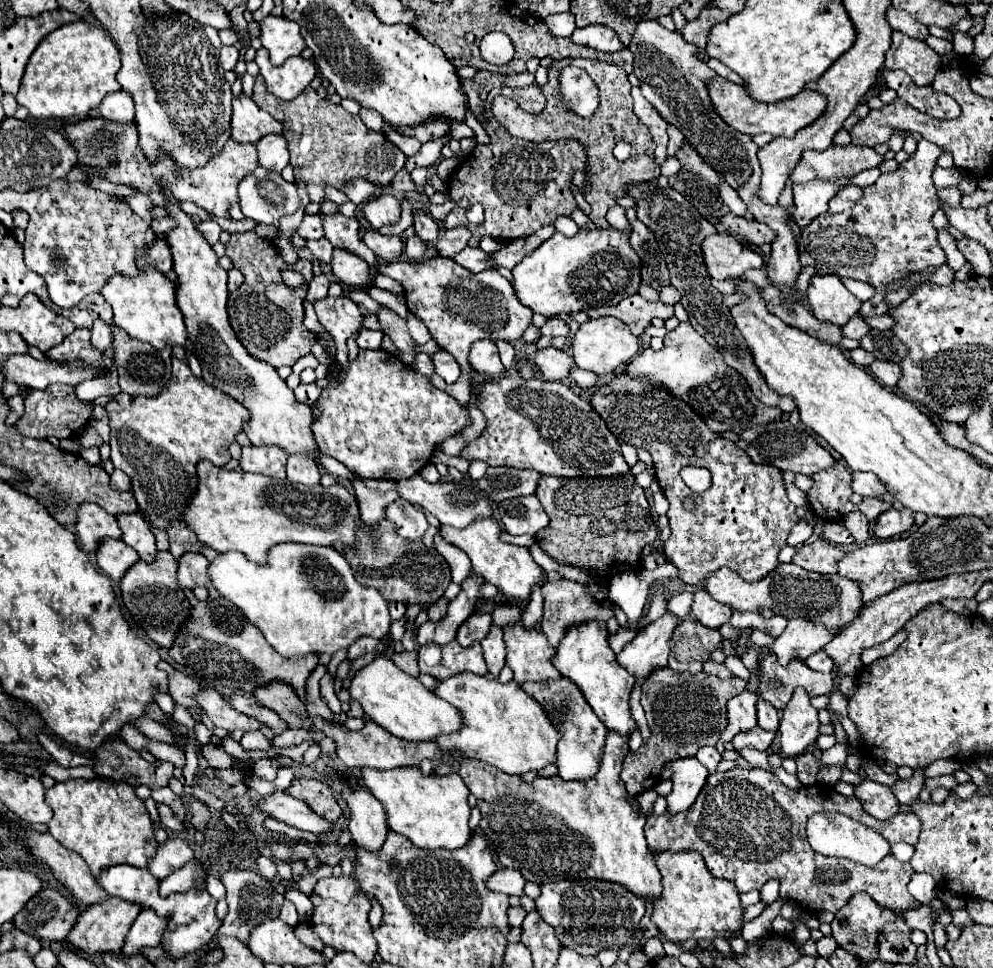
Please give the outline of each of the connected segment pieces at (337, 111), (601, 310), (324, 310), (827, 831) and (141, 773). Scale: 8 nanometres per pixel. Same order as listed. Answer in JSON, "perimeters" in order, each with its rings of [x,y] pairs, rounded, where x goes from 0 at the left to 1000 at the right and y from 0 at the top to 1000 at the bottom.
{"perimeters":[[[[260,77],[254,102],[276,123],[284,125],[286,142],[292,154],[292,170],[296,173],[296,185],[308,189],[312,206],[318,210],[328,206],[326,191],[344,195],[348,187],[359,183],[379,189],[381,193],[389,193],[409,168],[409,160],[393,148],[389,139],[371,133],[361,119],[352,119],[344,113],[344,108],[324,102],[314,90],[308,90],[294,104],[284,104],[268,94],[264,77]]],[[[645,303],[640,305],[634,305],[630,309],[626,309],[622,315],[606,315],[606,317],[596,317],[596,319],[590,319],[592,327],[600,330],[600,327],[610,327],[610,325],[616,325],[616,327],[622,327],[626,330],[636,346],[645,346],[659,327],[665,327],[665,330],[673,330],[677,327],[677,317],[675,315],[667,315],[665,311],[657,313],[657,311],[651,311]]],[[[350,307],[320,309],[316,311],[316,319],[318,319],[320,332],[324,334],[324,338],[338,352],[338,358],[340,358],[338,373],[344,378],[344,387],[347,387],[351,377],[349,350],[354,344],[365,340],[367,325],[363,317]]],[[[826,840],[826,842],[818,842],[812,854],[812,863],[814,869],[818,873],[818,877],[826,883],[838,883],[838,885],[852,885],[858,887],[862,892],[880,896],[884,894],[894,881],[896,881],[896,871],[892,867],[888,867],[886,861],[882,861],[880,856],[848,842],[848,840]]],[[[105,765],[97,776],[95,784],[95,799],[97,803],[107,803],[115,807],[129,807],[133,813],[149,811],[151,815],[163,815],[169,811],[169,805],[173,801],[173,790],[157,786],[151,790],[131,774],[123,765]]]]}

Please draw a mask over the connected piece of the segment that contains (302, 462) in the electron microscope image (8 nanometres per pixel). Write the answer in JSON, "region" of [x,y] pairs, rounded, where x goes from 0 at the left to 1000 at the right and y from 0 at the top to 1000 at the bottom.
{"region":[[[300,468],[296,472],[290,472],[288,489],[294,499],[304,499],[304,501],[320,501],[322,499],[322,485],[320,485],[318,476],[312,472],[304,472]]]}

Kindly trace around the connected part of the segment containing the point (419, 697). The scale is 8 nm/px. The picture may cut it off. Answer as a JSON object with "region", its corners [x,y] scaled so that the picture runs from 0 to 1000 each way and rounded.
{"region":[[[381,677],[375,685],[359,693],[350,714],[352,720],[365,728],[371,743],[409,765],[433,765],[439,759],[455,757],[465,749],[465,741],[459,730],[439,720],[419,699],[401,691],[389,677]]]}

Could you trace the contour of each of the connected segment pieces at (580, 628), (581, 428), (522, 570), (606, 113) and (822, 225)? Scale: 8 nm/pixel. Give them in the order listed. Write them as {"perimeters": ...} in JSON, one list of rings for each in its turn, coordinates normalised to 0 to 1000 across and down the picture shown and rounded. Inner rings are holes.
{"perimeters":[[[[590,642],[586,646],[576,646],[570,652],[570,658],[562,666],[556,687],[572,701],[576,701],[584,714],[588,716],[590,724],[598,732],[598,737],[604,741],[604,745],[624,759],[632,759],[640,753],[640,747],[634,739],[634,714],[638,710],[638,699],[630,695],[620,683],[618,673],[612,666],[612,650],[608,642]]],[[[510,385],[504,389],[485,392],[479,398],[479,420],[489,431],[489,443],[477,456],[465,464],[465,472],[471,476],[485,474],[493,482],[510,480],[522,485],[538,485],[544,491],[558,493],[616,493],[634,487],[626,472],[622,454],[614,447],[606,431],[596,423],[596,418],[582,410],[566,394],[546,394],[546,392],[526,392],[520,385]]],[[[481,536],[469,546],[453,546],[451,542],[443,542],[441,551],[445,557],[471,571],[477,592],[485,594],[491,602],[497,602],[508,615],[520,619],[522,623],[530,623],[536,613],[536,604],[546,604],[546,586],[536,577],[530,565],[520,565],[504,557],[504,540],[499,536]]],[[[570,61],[570,67],[580,67],[584,71],[588,71],[596,84],[602,90],[602,113],[598,119],[594,121],[582,121],[580,117],[574,117],[570,110],[566,108],[564,96],[562,96],[562,75],[566,73],[568,65],[566,63],[558,63],[558,67],[552,73],[552,86],[546,90],[548,98],[550,98],[550,113],[544,119],[538,119],[540,123],[546,123],[546,133],[548,137],[544,137],[542,142],[546,144],[534,144],[534,142],[526,142],[532,146],[550,146],[550,144],[580,144],[582,148],[588,150],[590,154],[590,185],[588,185],[588,204],[594,210],[596,218],[594,218],[594,226],[602,237],[612,237],[614,230],[608,226],[610,218],[620,212],[622,204],[628,204],[630,193],[634,189],[640,187],[655,187],[661,185],[665,181],[665,173],[659,166],[659,154],[661,148],[657,146],[653,133],[649,131],[649,127],[640,121],[640,117],[636,115],[636,98],[634,98],[634,84],[630,80],[630,73],[624,67],[614,67],[610,63],[602,63],[602,61]],[[622,146],[632,146],[636,150],[636,160],[632,166],[620,166],[616,160],[616,154]]],[[[926,144],[922,158],[918,158],[914,166],[906,168],[906,173],[904,173],[902,177],[898,177],[898,179],[888,179],[880,191],[870,193],[870,195],[868,195],[868,197],[870,197],[870,199],[868,199],[868,206],[862,208],[862,212],[860,212],[858,216],[854,216],[854,218],[850,218],[850,220],[842,220],[842,222],[838,222],[838,220],[828,220],[828,222],[822,224],[814,235],[808,237],[808,245],[806,245],[806,251],[804,251],[804,253],[806,253],[806,259],[810,259],[810,261],[806,263],[806,272],[808,272],[808,274],[820,274],[820,276],[824,276],[824,282],[826,282],[826,284],[830,284],[830,282],[840,282],[840,284],[846,284],[846,286],[868,288],[868,290],[874,290],[874,292],[882,299],[882,305],[880,305],[878,309],[874,309],[874,311],[870,313],[870,317],[866,319],[868,325],[890,325],[890,323],[892,323],[892,294],[894,294],[894,292],[904,290],[904,288],[908,288],[908,286],[914,286],[914,284],[918,284],[918,282],[922,282],[922,280],[931,280],[933,276],[939,276],[939,274],[941,274],[941,276],[951,274],[951,270],[953,270],[953,263],[951,263],[949,255],[945,253],[945,241],[943,241],[941,232],[937,230],[937,224],[939,224],[941,218],[943,218],[943,206],[945,206],[945,204],[943,204],[943,193],[941,193],[941,189],[939,189],[939,175],[943,173],[943,164],[945,164],[947,158],[949,158],[949,154],[947,154],[945,150],[941,150],[941,148],[933,146],[933,144]]]]}

